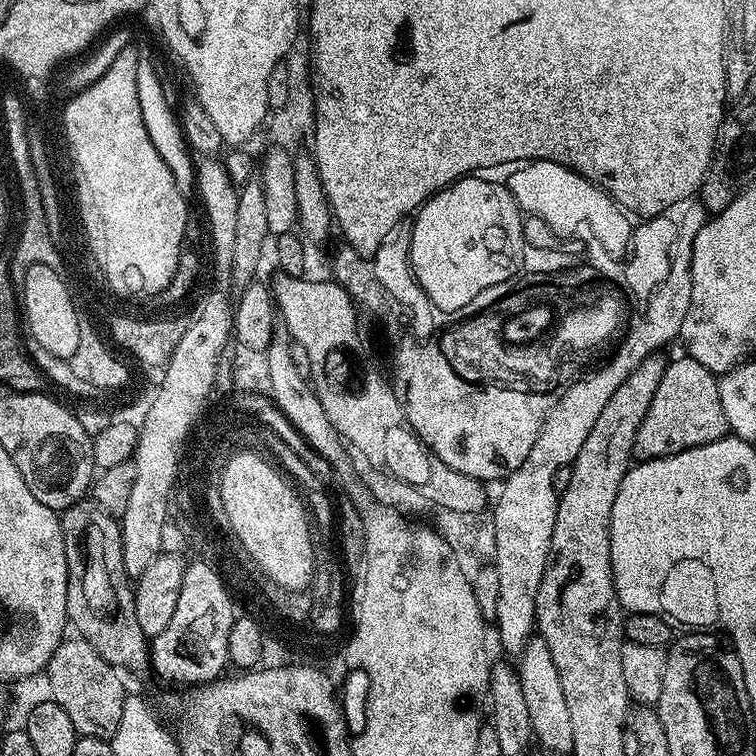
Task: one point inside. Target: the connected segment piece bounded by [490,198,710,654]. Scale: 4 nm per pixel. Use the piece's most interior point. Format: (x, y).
(523, 519)

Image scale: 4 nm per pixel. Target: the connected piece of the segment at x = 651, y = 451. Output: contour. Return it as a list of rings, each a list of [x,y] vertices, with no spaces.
[[[687,354],[681,356],[681,360],[674,360],[674,358],[668,360],[666,370],[662,374],[662,382],[658,382],[658,391],[654,393],[654,402],[650,402],[650,410],[646,410],[646,418],[642,418],[642,426],[638,426],[635,455],[640,460],[656,460],[660,456],[673,456],[682,450],[706,446],[729,435],[726,414],[722,414],[722,398],[717,377],[710,370],[706,370],[702,362],[693,360]]]

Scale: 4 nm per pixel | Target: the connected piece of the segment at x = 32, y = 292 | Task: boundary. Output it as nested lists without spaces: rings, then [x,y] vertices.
[[[35,264],[26,270],[18,292],[22,297],[22,320],[27,335],[29,332],[34,343],[50,350],[54,358],[71,361],[72,355],[78,350],[78,319],[65,282],[56,277],[46,264]]]

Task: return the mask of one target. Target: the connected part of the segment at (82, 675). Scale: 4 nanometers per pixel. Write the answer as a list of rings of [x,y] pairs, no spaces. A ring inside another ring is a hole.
[[[65,638],[57,643],[46,669],[48,688],[52,691],[49,693],[51,699],[56,700],[62,710],[66,710],[70,722],[74,722],[77,737],[89,736],[111,741],[112,735],[118,730],[118,721],[122,719],[122,706],[126,699],[126,691],[124,692],[124,684],[120,681],[119,674],[121,675],[113,664],[106,662],[106,658],[102,658],[102,654],[98,654],[98,650],[90,646],[90,642],[79,638]]]

